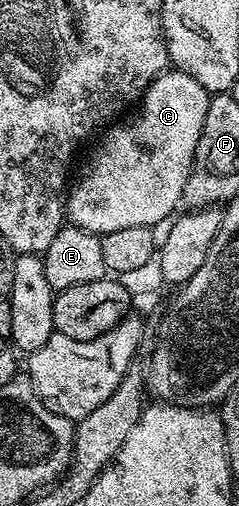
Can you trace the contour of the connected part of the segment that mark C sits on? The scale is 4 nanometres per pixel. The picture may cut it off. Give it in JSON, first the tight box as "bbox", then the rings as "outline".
{"bbox":[66,68,210,236],"outline":[[[168,68],[155,77],[138,103],[136,114],[132,118],[124,117],[102,131],[103,143],[92,152],[79,183],[76,186],[74,183],[66,195],[66,217],[82,230],[100,236],[121,228],[155,228],[158,222],[166,223],[176,213],[175,205],[178,207],[183,201],[185,180],[189,180],[191,165],[195,163],[197,144],[201,140],[201,128],[210,102],[208,90],[185,72]]]}

